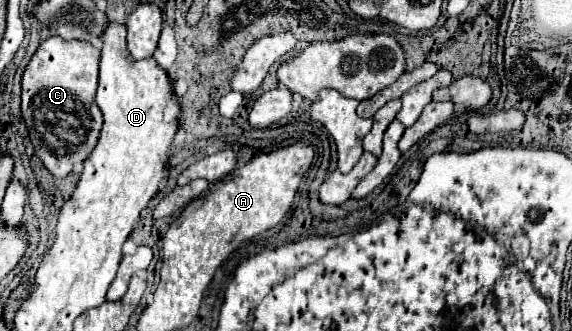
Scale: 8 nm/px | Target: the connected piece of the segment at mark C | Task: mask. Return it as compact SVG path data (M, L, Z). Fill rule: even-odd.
M50 36L38 46L38 50L30 58L22 74L22 118L26 122L36 156L56 178L64 178L72 172L80 172L84 160L88 158L88 154L94 150L98 142L98 134L102 128L102 112L94 102L96 88L98 88L98 54L100 50L94 48L90 42L82 42L82 40L66 42L58 36Z

